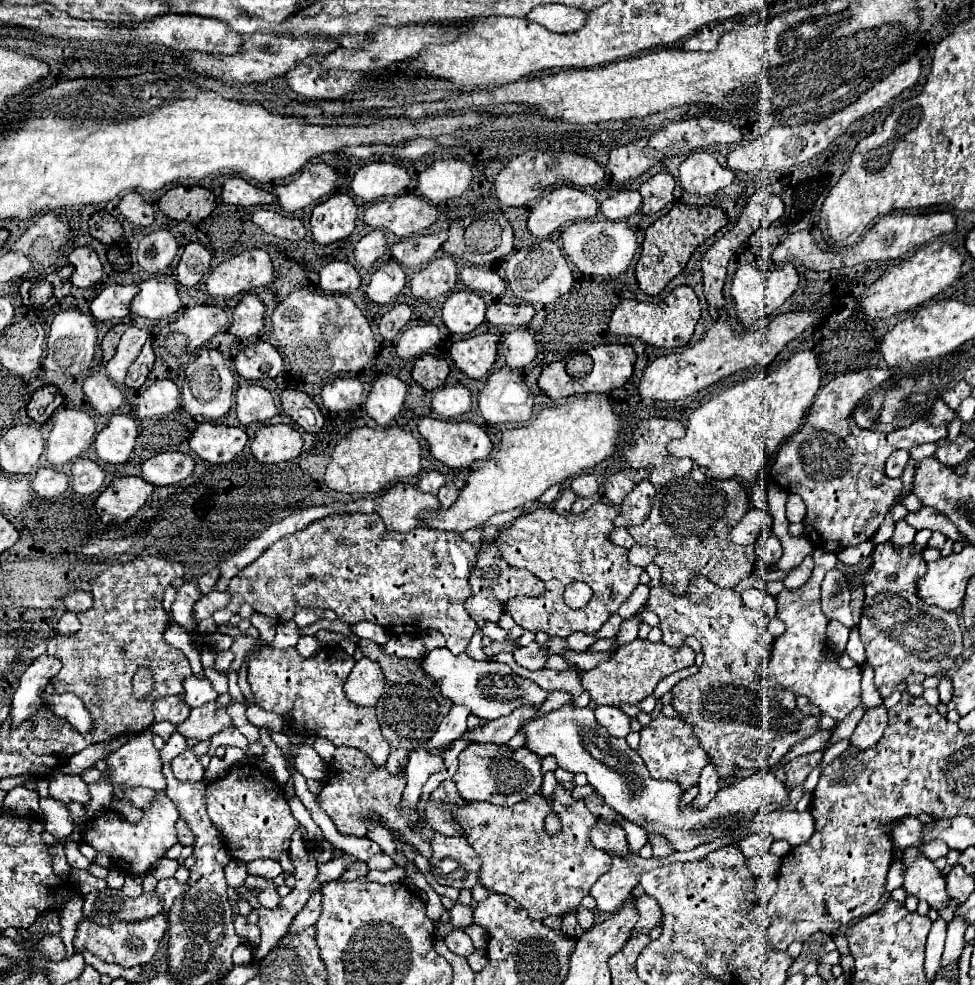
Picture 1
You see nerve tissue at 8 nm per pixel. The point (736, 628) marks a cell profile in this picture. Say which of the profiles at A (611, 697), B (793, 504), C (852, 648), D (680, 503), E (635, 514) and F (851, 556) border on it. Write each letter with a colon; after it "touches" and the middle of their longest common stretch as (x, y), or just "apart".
A: touches (671, 646)
B: apart
C: apart
D: touches (705, 578)
E: apart
F: apart

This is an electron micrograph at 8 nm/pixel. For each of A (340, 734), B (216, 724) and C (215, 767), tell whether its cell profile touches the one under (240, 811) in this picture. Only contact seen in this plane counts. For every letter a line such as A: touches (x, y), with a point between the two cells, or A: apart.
A: apart
B: apart
C: touches (222, 776)

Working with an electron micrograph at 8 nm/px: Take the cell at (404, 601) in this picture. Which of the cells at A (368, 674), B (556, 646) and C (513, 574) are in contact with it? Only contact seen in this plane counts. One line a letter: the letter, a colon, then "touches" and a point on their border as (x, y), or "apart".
A: apart
B: apart
C: touches (470, 592)

